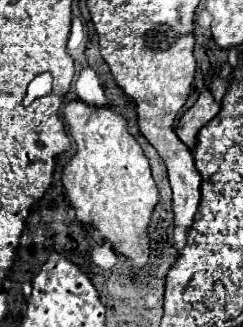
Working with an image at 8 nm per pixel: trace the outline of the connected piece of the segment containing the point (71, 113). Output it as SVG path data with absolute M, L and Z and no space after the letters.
M73 98L65 104L63 116L69 128L69 136L75 142L75 154L63 166L63 188L71 200L71 206L77 210L77 220L81 224L89 224L101 232L105 240L113 244L117 252L127 256L135 268L135 272L147 264L149 256L149 218L159 200L157 186L153 182L149 162L139 146L139 142L129 134L129 124L123 114L119 114L113 106L91 106L79 98Z

